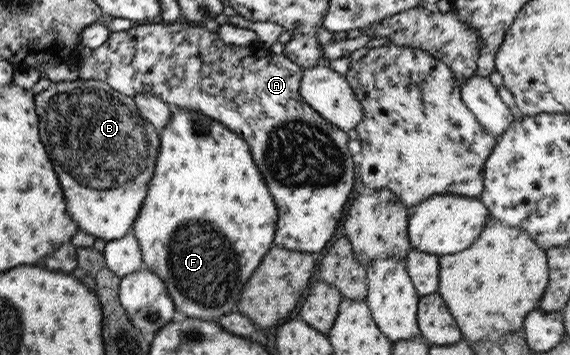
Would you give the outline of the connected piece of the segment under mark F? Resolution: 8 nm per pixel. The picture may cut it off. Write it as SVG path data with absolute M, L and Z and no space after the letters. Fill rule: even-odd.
M173 108L171 111L168 123L159 131L158 153L156 154L153 172L146 184L145 198L141 202L140 209L129 232L137 240L143 267L161 279L175 309L181 310L189 318L209 320L209 318L217 318L217 316L221 316L233 308L245 280L257 268L257 264L261 262L261 256L265 256L265 252L274 246L273 233L275 232L277 209L265 186L265 181L261 178L260 172L257 170L251 154L249 154L248 144L242 138L226 129L220 122L211 120L208 116L193 109Z

